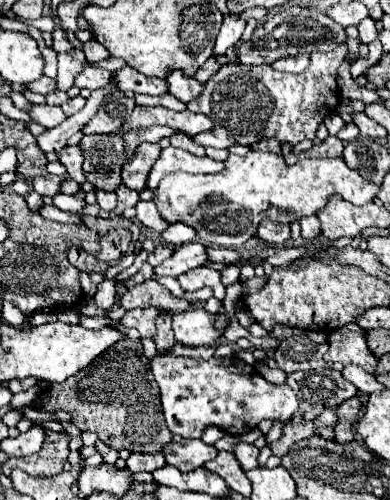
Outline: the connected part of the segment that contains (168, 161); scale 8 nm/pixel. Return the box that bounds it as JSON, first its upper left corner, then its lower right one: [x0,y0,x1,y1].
[149,146,225,190]

